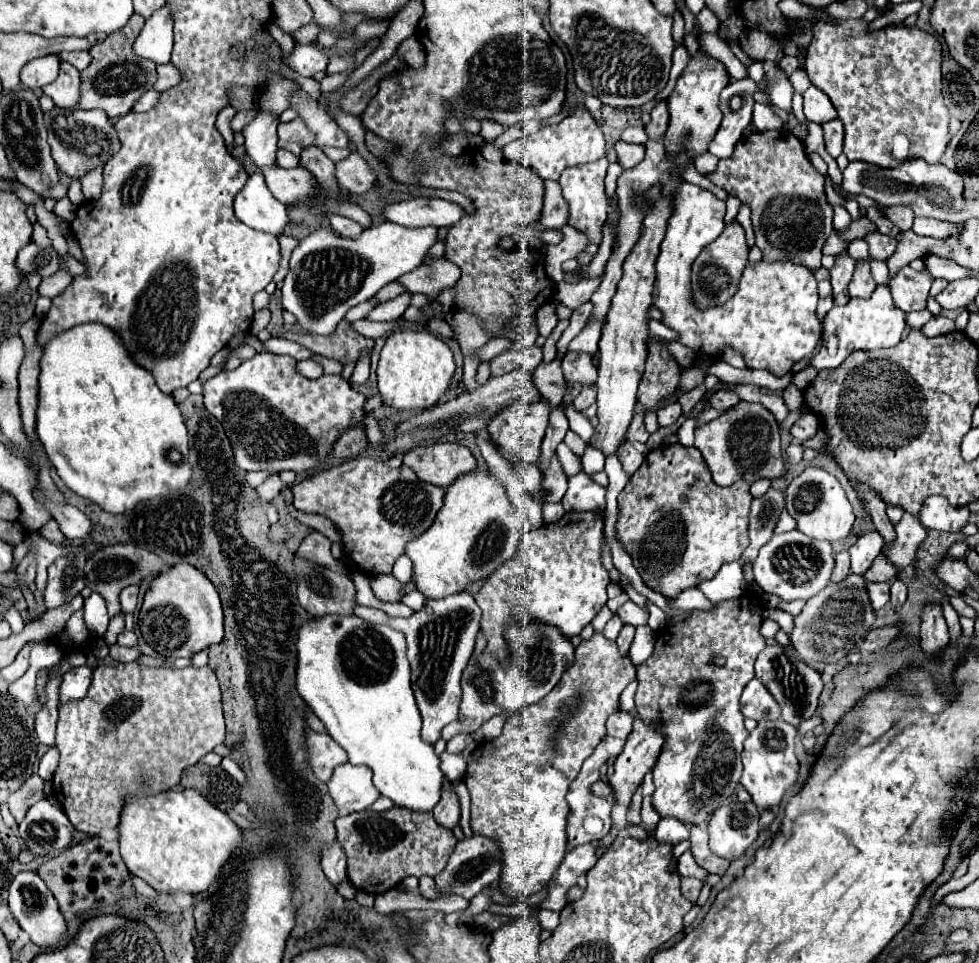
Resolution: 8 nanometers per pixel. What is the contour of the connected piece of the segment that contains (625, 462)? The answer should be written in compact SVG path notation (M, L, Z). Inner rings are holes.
M625 441L623 447L619 447L617 457L619 457L619 461L621 461L623 471L627 473L627 477L633 477L635 475L635 471L641 467L645 455L647 455L647 447L643 443Z

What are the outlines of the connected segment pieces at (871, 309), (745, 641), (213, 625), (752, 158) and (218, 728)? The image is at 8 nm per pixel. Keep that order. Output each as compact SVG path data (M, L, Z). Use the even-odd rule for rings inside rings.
M877 285L875 293L869 299L849 299L843 307L833 307L823 319L823 343L817 355L811 359L811 367L815 369L833 369L839 367L849 353L857 349L881 349L881 347L895 347L905 331L907 331L907 313L899 309L887 285Z
M751 589L737 599L715 603L711 611L693 609L683 621L669 621L655 633L655 649L647 661L637 667L637 691L635 709L647 719L661 719L665 723L665 745L653 767L653 807L661 817L673 815L683 823L705 823L713 809L721 807L735 791L741 775L741 751L749 731L743 725L741 715L741 691L755 677L753 663L757 655L767 647L765 637L759 633L763 623L761 595ZM713 657L723 657L725 665L715 665Z
M189 563L173 565L167 573L161 573L151 581L139 613L139 629L151 649L171 659L193 657L195 653L221 643L223 607L215 585L203 571Z
M783 129L753 133L747 139L741 139L735 145L735 153L729 159L721 159L717 169L713 173L707 173L705 177L727 193L739 197L741 203L747 203L751 207L755 241L757 247L763 251L763 259L767 259L769 263L777 259L787 259L811 267L813 271L821 267L821 249L825 239L833 231L833 207L825 197L825 177L811 165L801 139Z
M119 663L117 667L109 667L109 665L99 665L93 671L93 681L91 687L87 691L87 697L81 699L79 703L67 703L59 709L59 721L57 721L57 739L55 739L55 747L61 753L59 759L59 767L53 775L53 795L55 799L61 803L65 815L69 817L69 821L73 823L73 827L77 831L89 833L89 835L99 835L101 829L105 827L117 827L119 825L119 813L121 813L121 805L125 801L127 795L137 793L137 787L141 785L141 781L145 781L145 787L153 793L159 791L167 791L179 785L181 773L199 763L199 759L203 755L207 755L209 751L213 751L215 745L225 741L225 719L223 719L223 709L221 709L221 691L219 691L219 681L215 677L215 673L209 667L185 667L185 669L151 669L151 667L139 667L137 663Z

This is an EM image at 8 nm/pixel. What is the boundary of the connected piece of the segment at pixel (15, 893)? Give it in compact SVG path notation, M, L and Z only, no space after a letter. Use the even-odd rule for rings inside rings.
M21 871L9 885L9 907L19 921L21 929L31 937L39 947L55 947L55 943L65 933L65 919L59 913L55 897L47 891L47 885L35 871Z

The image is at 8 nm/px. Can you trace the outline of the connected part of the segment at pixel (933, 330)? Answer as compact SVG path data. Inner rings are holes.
M943 315L939 317L931 317L931 321L927 321L923 327L921 327L921 333L927 335L927 337L935 337L935 335L943 335L943 333L949 333L955 329L955 323Z

